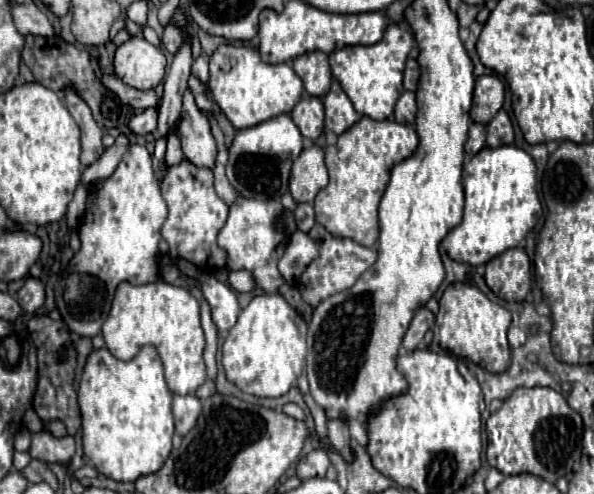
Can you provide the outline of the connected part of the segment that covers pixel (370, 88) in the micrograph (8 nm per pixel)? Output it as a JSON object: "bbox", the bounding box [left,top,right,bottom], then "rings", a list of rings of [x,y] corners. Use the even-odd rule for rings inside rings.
{"bbox":[329,24,413,120],"rings":[[[389,24],[381,42],[373,46],[345,46],[343,50],[329,54],[333,76],[339,80],[361,116],[369,116],[373,120],[385,120],[393,116],[395,102],[403,94],[403,68],[411,46],[413,34],[409,30],[401,30],[395,24]]]}

